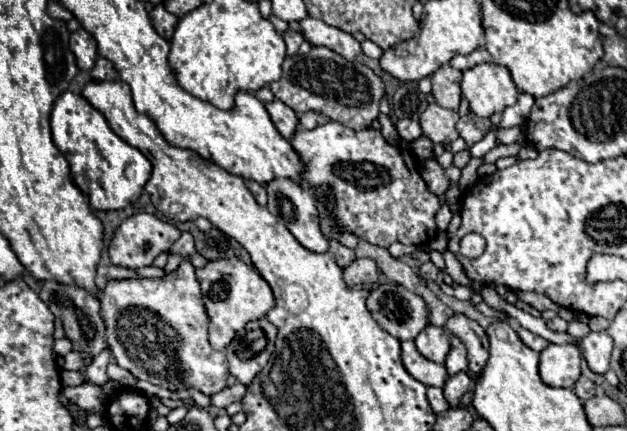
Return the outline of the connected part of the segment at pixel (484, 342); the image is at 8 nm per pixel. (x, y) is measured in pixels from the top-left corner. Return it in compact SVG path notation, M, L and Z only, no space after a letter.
M454 314L448 322L446 322L448 330L454 336L460 336L460 340L466 344L468 348L468 370L472 374L472 378L476 380L476 376L480 376L480 372L484 372L484 364L488 362L488 334L484 332L484 328L462 316L462 314Z

